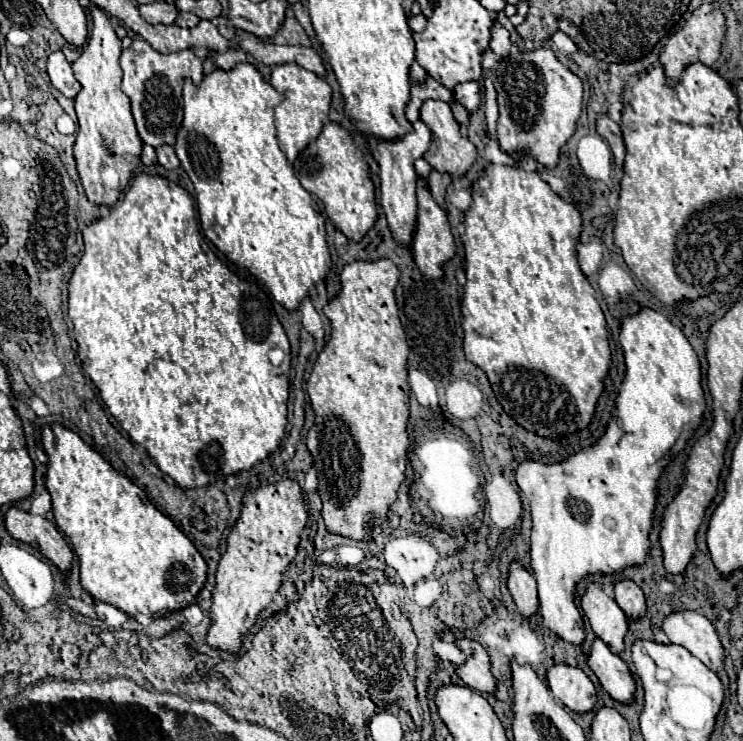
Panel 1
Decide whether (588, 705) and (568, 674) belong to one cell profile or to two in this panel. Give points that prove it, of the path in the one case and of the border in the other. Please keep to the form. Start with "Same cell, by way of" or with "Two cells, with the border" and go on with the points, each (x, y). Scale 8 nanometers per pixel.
Same cell, by way of (568, 690)

